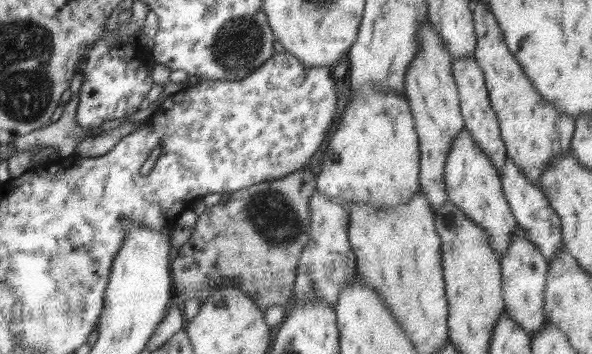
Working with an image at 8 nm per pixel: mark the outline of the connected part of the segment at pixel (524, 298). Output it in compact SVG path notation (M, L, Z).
M515 225L511 243L509 243L507 251L503 253L503 259L500 260L503 275L502 295L504 298L504 310L507 311L507 315L515 323L519 323L519 326L523 327L523 330L527 331L527 334L533 338L535 333L539 333L541 325L548 322L544 314L544 292L548 262L541 255L539 247L525 236L527 236L527 229Z

